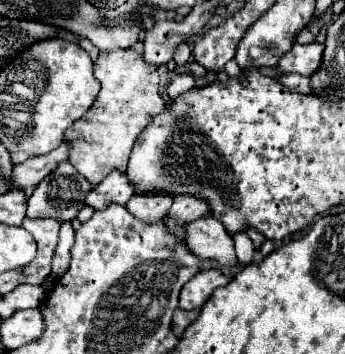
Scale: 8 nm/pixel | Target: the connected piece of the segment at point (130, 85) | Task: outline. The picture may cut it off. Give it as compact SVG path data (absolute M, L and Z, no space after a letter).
M135 49L101 51L93 63L93 75L101 83L101 91L91 109L65 133L65 141L71 145L69 163L91 183L91 189L113 169L127 169L135 139L151 117L165 109L165 101L159 95L157 67L143 61L143 55Z

